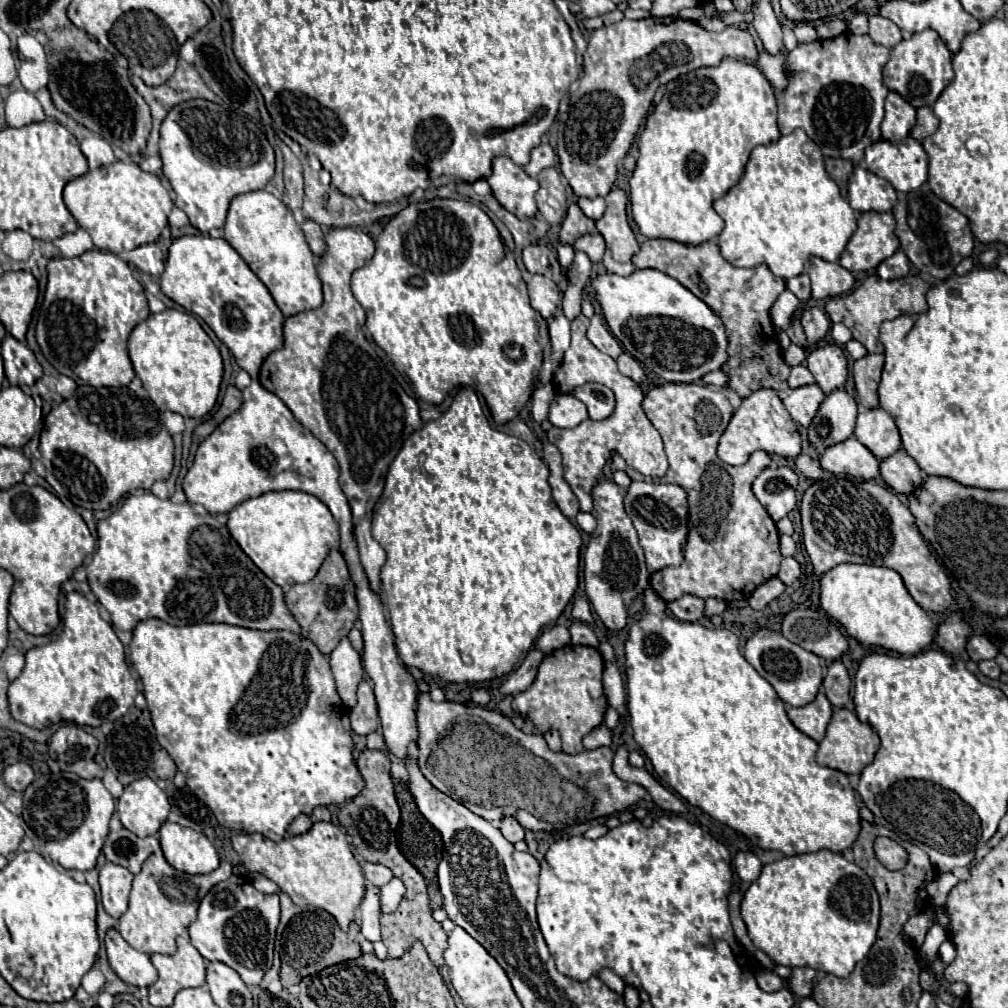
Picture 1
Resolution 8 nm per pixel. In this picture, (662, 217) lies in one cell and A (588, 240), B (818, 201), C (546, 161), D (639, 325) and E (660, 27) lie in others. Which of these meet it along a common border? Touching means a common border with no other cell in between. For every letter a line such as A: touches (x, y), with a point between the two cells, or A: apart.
A: apart
B: touches (736, 183)
C: apart
D: apart
E: touches (712, 66)

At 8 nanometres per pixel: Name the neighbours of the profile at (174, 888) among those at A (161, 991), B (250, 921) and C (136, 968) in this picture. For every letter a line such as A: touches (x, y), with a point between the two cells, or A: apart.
A: touches (176, 946)
B: touches (202, 899)
C: touches (130, 944)

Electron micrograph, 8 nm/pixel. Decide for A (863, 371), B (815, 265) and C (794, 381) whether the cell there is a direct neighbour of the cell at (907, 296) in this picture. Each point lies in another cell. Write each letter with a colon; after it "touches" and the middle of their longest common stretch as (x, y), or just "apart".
A: touches (875, 353)
B: touches (840, 294)
C: apart

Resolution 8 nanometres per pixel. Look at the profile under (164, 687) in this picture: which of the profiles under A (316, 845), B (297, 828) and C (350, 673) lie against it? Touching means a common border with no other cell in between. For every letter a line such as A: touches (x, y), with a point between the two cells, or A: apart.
A: touches (260, 834)
B: touches (294, 819)
C: touches (335, 684)

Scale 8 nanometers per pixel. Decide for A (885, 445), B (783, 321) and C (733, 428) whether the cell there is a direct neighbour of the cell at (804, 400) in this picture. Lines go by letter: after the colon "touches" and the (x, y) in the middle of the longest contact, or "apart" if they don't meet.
A: apart
B: apart
C: touches (788, 412)

